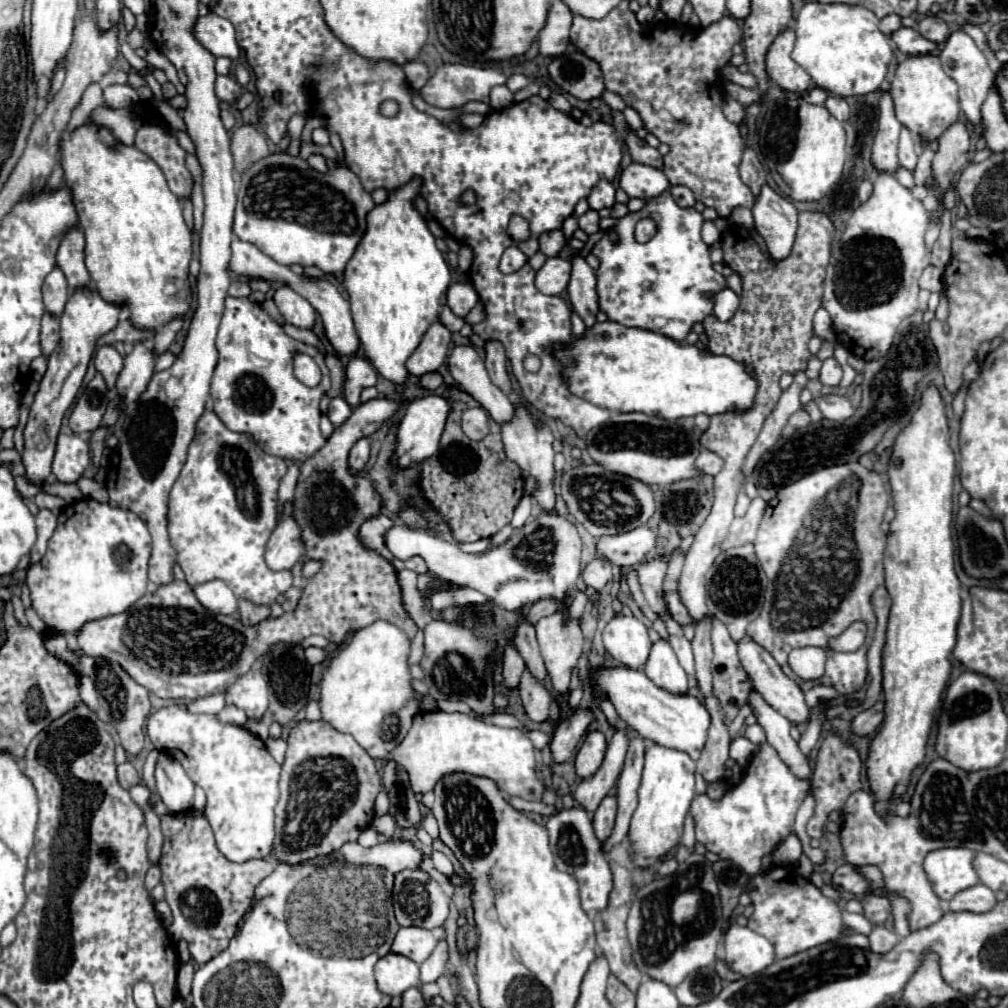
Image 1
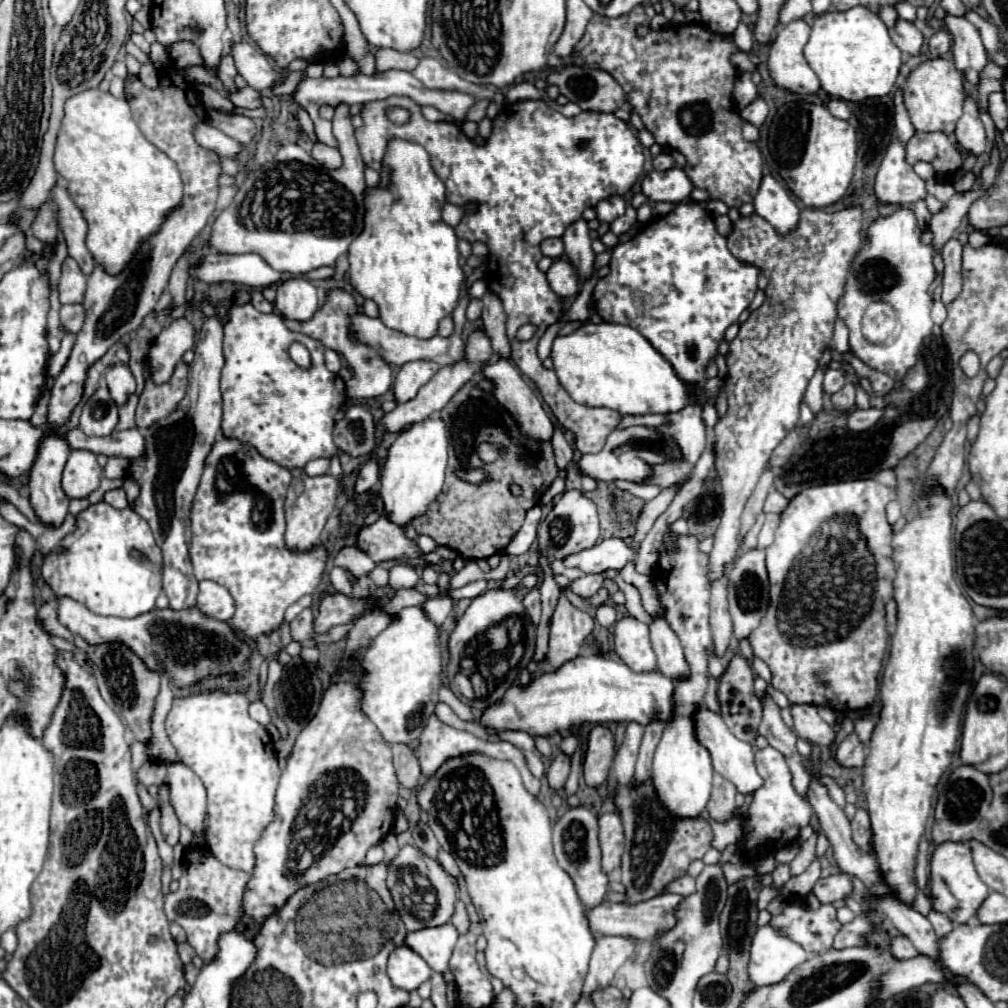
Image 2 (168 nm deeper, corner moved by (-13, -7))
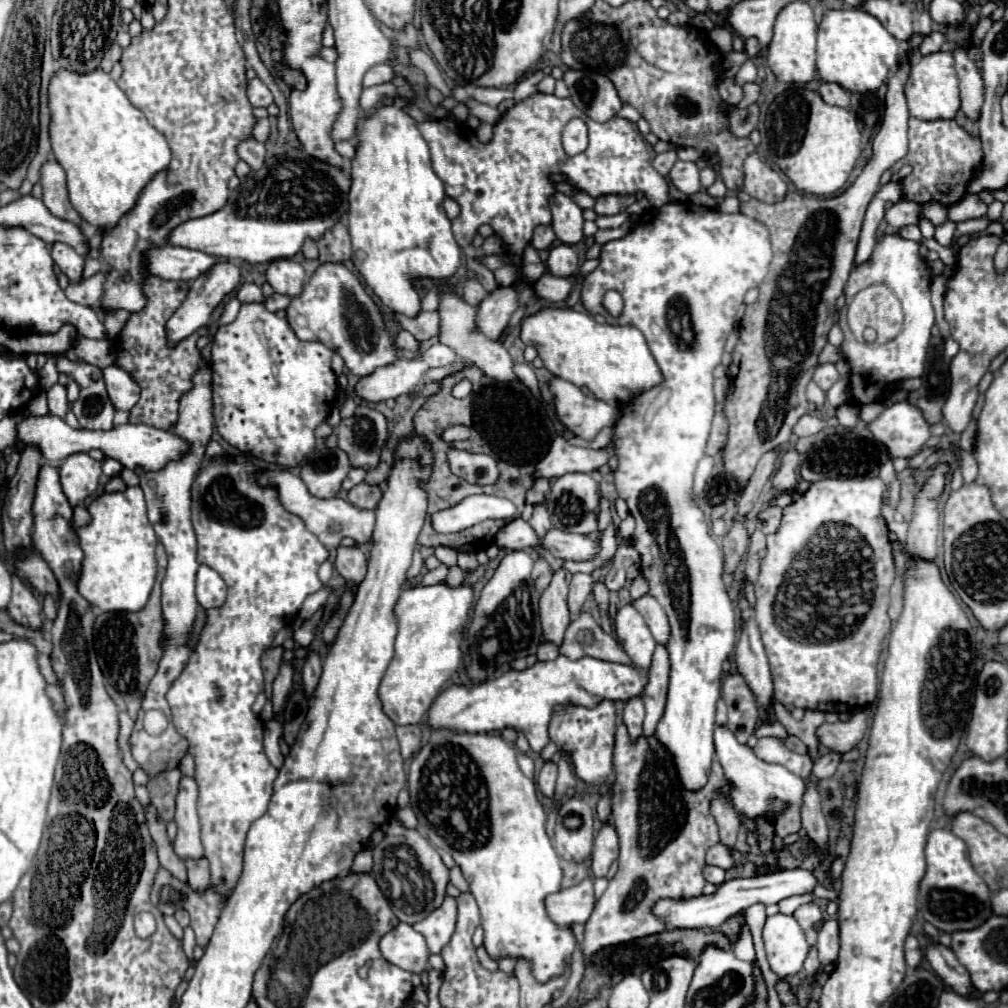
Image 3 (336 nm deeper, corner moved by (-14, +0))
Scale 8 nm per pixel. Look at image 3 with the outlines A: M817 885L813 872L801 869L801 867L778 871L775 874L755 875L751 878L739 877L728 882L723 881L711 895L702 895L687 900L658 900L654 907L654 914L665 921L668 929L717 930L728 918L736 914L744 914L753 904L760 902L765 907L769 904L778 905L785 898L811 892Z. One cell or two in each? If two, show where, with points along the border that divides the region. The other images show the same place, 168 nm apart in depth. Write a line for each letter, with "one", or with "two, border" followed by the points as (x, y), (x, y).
A: one

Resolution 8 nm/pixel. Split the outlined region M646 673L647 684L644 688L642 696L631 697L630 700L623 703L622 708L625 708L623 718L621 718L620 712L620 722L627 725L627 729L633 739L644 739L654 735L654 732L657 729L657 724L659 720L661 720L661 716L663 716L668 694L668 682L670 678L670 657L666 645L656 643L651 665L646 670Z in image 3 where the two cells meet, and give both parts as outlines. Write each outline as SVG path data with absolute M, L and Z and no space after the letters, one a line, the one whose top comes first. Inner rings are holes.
M656 643L651 665L646 670L647 684L642 694L646 716L642 738L654 735L663 716L670 678L670 657L664 644Z
M631 697L630 700L627 700L627 702L623 703L622 708L625 708L625 712L623 712L623 718L621 718L620 712L620 722L627 725L627 729L630 732L631 738L641 739L644 718L646 716L643 697Z

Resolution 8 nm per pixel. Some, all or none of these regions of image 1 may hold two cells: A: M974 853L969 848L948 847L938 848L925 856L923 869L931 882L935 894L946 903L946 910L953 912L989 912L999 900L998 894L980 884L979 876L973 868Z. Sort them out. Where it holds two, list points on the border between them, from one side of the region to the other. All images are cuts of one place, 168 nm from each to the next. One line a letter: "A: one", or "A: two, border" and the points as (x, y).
A: two, border (979, 884), (975, 883), (961, 889), (946, 903)

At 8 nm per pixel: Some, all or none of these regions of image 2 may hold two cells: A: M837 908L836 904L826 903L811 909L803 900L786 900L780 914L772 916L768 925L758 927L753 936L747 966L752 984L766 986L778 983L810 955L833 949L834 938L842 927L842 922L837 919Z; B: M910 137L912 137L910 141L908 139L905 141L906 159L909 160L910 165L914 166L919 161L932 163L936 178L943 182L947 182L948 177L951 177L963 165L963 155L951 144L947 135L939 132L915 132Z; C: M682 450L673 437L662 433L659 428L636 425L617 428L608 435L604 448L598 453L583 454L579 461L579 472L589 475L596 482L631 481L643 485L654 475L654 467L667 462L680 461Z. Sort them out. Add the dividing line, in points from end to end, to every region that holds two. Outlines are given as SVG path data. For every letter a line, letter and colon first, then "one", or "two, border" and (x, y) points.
A: two, border (768, 924), (779, 934), (789, 937), (810, 954)
B: one
C: one

